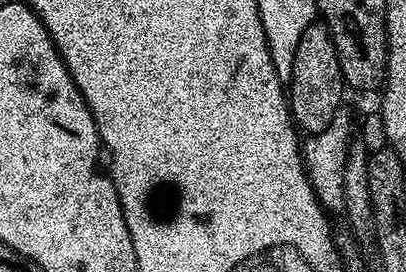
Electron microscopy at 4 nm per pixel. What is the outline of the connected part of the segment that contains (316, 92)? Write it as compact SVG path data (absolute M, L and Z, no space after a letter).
M315 21L304 29L300 45L296 45L296 61L292 61L292 77L288 84L288 102L290 118L294 120L299 132L321 136L322 131L331 124L336 109L344 103L344 80L338 64L338 54L325 23Z

